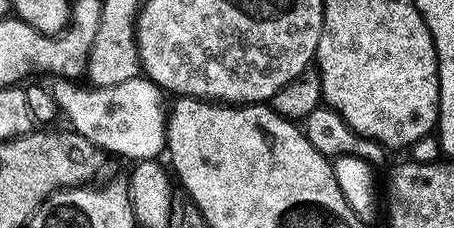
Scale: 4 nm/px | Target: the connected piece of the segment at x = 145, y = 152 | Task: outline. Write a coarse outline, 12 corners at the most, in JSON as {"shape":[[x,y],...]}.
{"shape":[[132,79],[134,108],[67,108],[80,136],[137,163],[167,151],[166,94]]}

